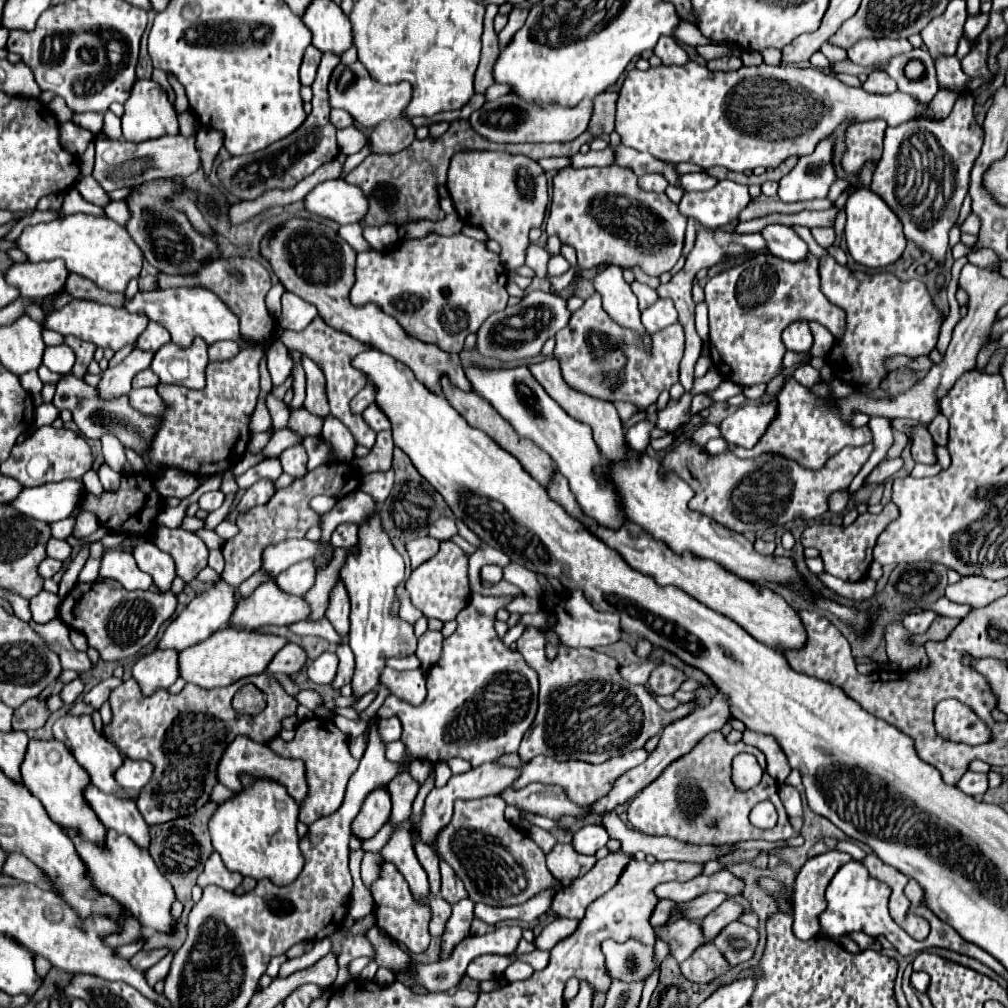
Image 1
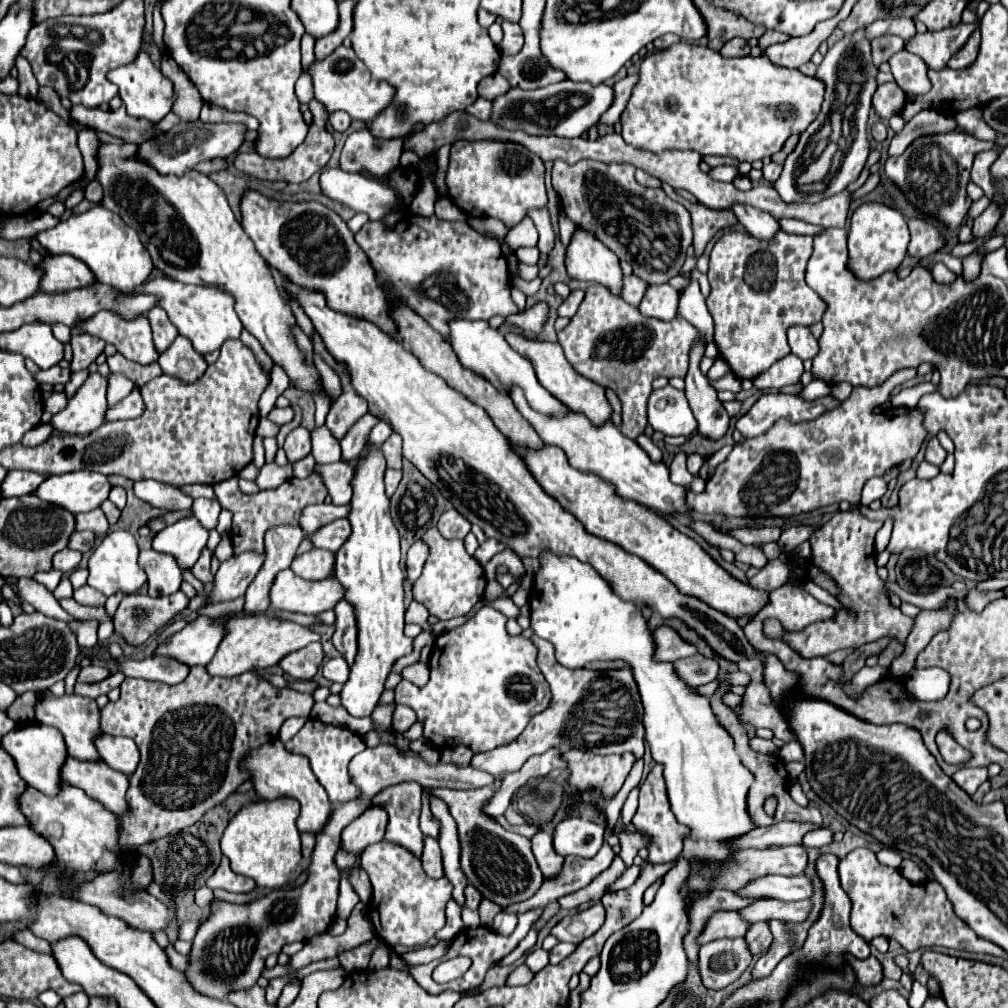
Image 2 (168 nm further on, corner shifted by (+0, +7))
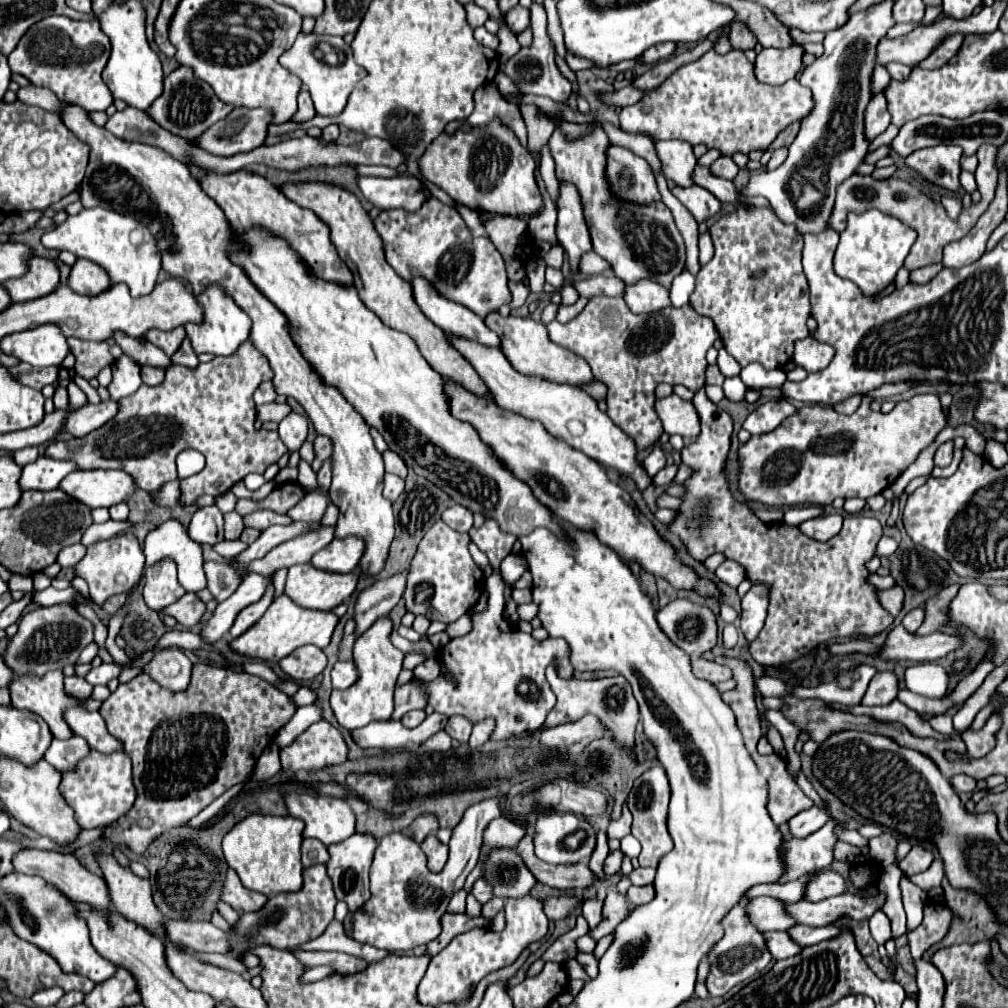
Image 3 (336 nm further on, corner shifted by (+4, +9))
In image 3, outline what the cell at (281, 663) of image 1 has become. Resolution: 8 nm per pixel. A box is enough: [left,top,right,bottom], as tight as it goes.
[279,646,327,680]

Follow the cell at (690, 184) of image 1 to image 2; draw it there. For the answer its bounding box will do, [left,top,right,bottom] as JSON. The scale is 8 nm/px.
[709,166,737,182]

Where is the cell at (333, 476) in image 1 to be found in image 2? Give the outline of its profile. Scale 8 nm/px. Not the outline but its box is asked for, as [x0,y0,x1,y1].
[213,472,327,556]

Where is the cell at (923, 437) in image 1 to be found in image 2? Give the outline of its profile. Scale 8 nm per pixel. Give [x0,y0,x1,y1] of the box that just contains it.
[925,436,947,466]

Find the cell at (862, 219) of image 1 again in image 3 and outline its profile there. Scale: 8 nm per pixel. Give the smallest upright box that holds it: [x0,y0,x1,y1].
[835,210,915,296]

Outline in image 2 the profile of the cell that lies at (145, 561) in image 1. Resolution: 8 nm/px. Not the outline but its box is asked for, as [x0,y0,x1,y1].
[139,548,183,596]

